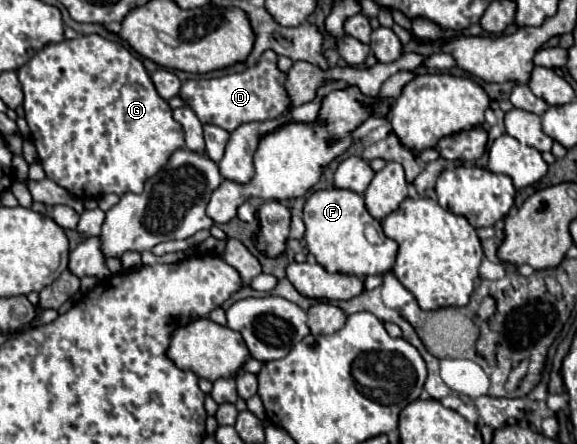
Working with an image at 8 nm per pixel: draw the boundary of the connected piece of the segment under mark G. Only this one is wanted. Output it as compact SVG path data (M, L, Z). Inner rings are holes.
M81 35L73 41L61 41L57 45L47 45L45 49L37 51L31 61L27 65L23 65L19 71L19 81L21 81L21 87L23 87L23 93L25 93L25 119L29 123L29 129L31 129L31 139L37 147L37 153L39 153L39 161L47 173L49 179L53 179L59 187L67 189L71 195L79 197L79 199L97 199L105 193L115 193L115 195L123 195L123 193L141 193L143 191L143 185L149 177L153 177L167 161L169 157L173 155L173 151L181 149L183 147L183 129L181 125L173 119L171 115L171 107L167 105L165 99L159 97L159 93L155 91L153 87L153 81L149 79L143 63L131 53L127 51L121 43L113 43L113 41L107 41L99 35Z

